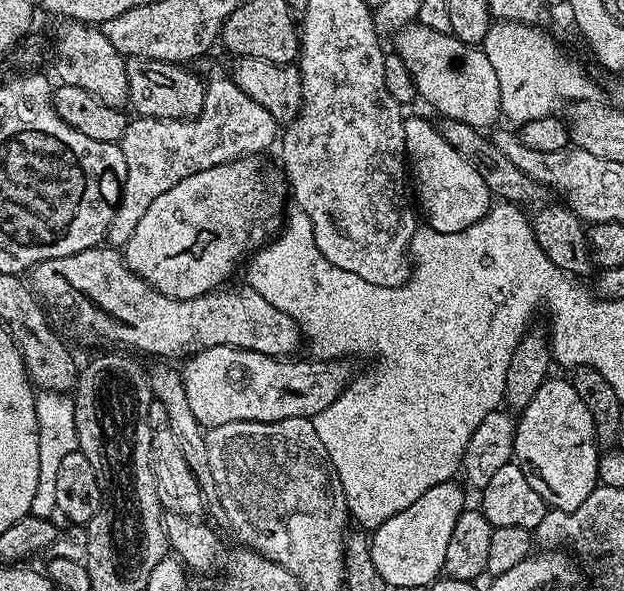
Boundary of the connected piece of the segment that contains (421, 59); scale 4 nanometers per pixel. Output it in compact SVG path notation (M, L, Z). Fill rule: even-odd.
M417 22L399 30L394 41L394 52L412 74L421 101L428 102L438 115L481 130L490 125L493 127L494 122L501 119L500 84L484 50L469 46L450 33L435 32Z

